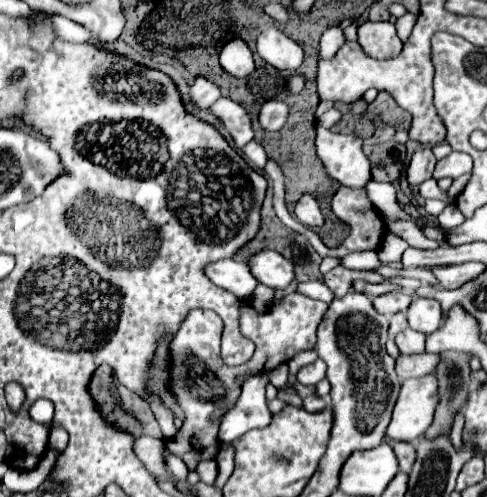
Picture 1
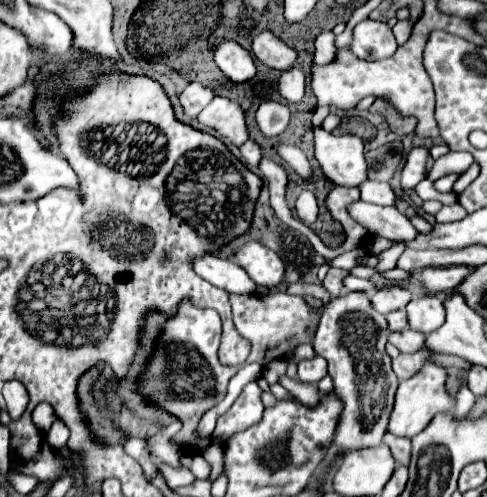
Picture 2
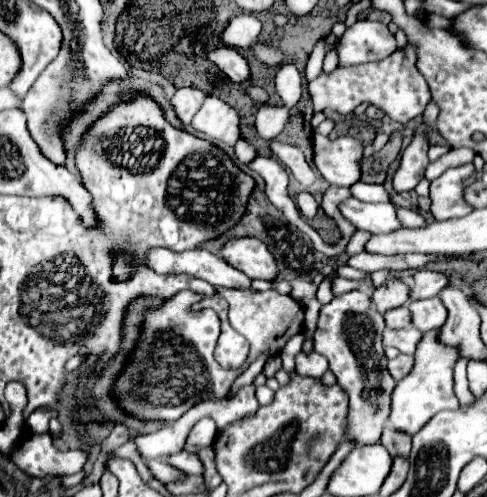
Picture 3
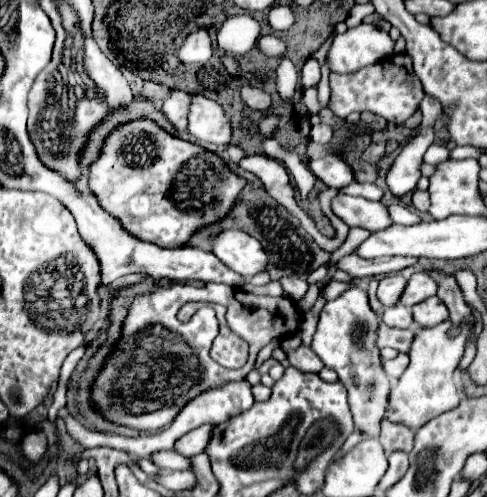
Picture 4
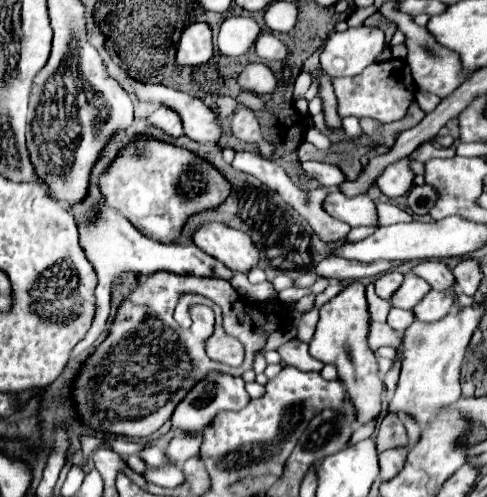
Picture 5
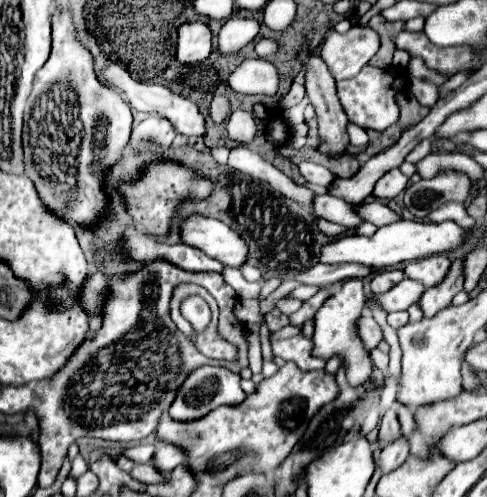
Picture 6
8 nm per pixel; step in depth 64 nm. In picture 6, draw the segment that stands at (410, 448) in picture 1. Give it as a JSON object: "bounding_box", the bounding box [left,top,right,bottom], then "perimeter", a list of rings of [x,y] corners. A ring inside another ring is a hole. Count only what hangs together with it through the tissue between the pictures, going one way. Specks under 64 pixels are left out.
{"bounding_box":[380,408,400,444],"perimeter":[[[390,408],[384,418],[382,418],[382,424],[380,424],[380,438],[382,438],[382,444],[390,444],[392,440],[396,440],[400,436],[400,424],[398,424],[398,418],[396,418],[396,410]]]}

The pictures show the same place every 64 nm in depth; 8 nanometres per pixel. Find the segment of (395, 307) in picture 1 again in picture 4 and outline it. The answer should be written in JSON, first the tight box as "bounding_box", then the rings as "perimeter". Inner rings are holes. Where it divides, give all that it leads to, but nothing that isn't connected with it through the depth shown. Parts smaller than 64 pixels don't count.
{"bounding_box":[378,274,406,306],"perimeter":[[[390,274],[390,276],[384,276],[378,284],[378,300],[384,304],[384,306],[394,306],[398,304],[398,298],[402,294],[406,286],[406,278],[400,276],[400,274]]]}

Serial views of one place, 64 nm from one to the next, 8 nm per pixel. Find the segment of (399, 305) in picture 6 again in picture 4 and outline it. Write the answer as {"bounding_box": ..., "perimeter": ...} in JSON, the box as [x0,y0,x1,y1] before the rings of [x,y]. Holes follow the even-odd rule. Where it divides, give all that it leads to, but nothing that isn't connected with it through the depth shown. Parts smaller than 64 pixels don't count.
{"bounding_box":[400,272,436,306],"perimeter":[[[418,272],[418,274],[412,274],[410,282],[406,284],[400,296],[400,304],[414,306],[432,294],[436,294],[436,282],[430,276],[426,276],[426,272]]]}

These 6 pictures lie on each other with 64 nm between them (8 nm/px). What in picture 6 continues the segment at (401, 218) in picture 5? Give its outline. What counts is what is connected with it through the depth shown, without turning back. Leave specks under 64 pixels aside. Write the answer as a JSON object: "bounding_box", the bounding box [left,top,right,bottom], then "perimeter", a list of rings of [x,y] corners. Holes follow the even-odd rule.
{"bounding_box":[354,200,400,226],"perimeter":[[[366,200],[366,202],[358,204],[354,210],[356,210],[356,214],[358,214],[364,222],[372,222],[372,224],[376,224],[376,226],[386,226],[386,224],[390,224],[390,222],[400,220],[400,216],[398,216],[396,212],[392,212],[386,204],[378,202],[378,200],[372,200],[372,202]]]}

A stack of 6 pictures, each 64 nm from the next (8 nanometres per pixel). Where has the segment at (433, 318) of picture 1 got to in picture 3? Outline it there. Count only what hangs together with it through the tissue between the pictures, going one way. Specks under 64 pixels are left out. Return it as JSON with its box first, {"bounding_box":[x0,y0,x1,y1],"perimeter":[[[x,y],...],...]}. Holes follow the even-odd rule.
{"bounding_box":[410,298,446,332],"perimeter":[[[438,298],[416,300],[410,304],[410,312],[412,312],[412,324],[420,332],[440,328],[446,322],[446,308]]]}

